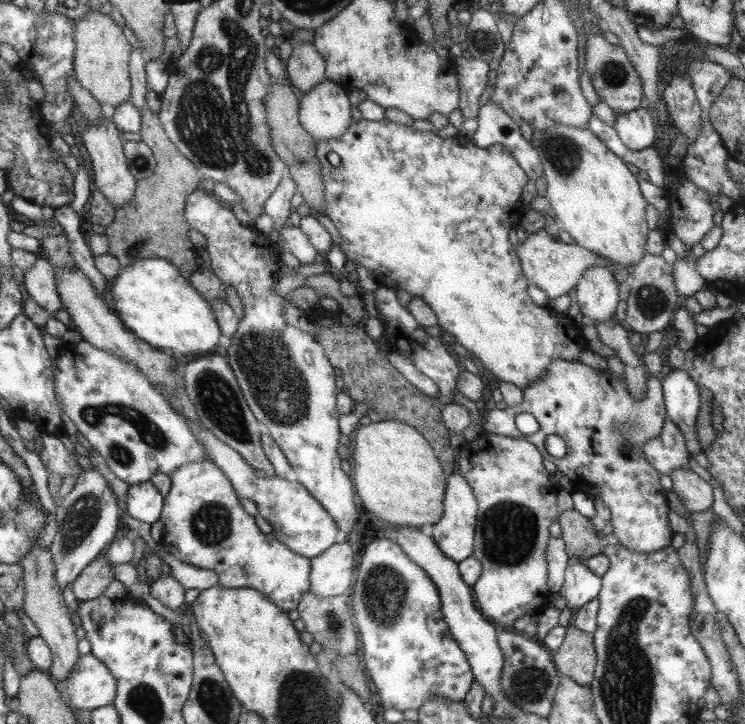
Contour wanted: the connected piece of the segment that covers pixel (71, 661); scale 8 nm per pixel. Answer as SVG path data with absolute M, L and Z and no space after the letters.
M41 540L33 543L31 552L20 560L24 571L25 598L23 601L24 612L30 617L32 622L38 627L39 637L47 642L51 648L54 664L48 670L50 676L56 680L66 680L70 670L74 668L76 662L79 662L81 654L78 653L78 638L74 634L74 624L70 620L70 612L64 604L64 598L60 594L60 586L56 582L56 564L52 562L50 550L40 547Z

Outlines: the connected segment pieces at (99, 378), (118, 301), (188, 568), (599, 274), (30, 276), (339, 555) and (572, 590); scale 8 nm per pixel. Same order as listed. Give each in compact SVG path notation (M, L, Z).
M83 339L78 343L64 342L54 379L56 396L64 404L64 412L68 414L68 418L104 458L112 473L126 484L140 485L151 481L157 473L171 476L189 463L211 461L186 419L170 406L164 394L152 386L136 366L124 362L118 354L100 350Z
M168 259L140 260L114 278L112 302L127 328L150 345L176 354L198 354L222 348L223 331L215 310Z
M160 544L154 548L154 552L160 556L160 559L164 564L168 564L172 569L172 575L183 584L185 588L196 588L196 590L204 590L206 586L216 586L218 584L218 574L213 571L206 571L203 568L192 566L182 562L166 549L160 548Z
M596 266L584 273L576 286L576 294L586 322L610 322L620 300L620 290L615 275L606 267Z
M36 259L31 270L20 274L22 289L30 299L54 316L63 307L56 288L56 277L48 259Z
M344 538L341 543L311 559L312 594L319 598L329 598L342 594L352 584L354 554Z
M570 556L567 564L566 580L559 594L566 598L570 609L588 605L588 602L599 596L603 577L592 573L586 562L576 556Z

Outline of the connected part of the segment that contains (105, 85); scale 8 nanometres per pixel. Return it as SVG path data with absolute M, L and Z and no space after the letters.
M89 11L83 18L76 20L76 80L101 104L116 107L128 102L132 92L131 76L128 76L128 58L131 58L132 46L122 34L122 28L110 16L97 11Z

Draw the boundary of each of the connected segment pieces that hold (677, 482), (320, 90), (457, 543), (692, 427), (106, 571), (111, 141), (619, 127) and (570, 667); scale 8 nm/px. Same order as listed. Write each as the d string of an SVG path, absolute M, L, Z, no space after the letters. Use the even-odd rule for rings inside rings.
M690 469L672 472L670 476L674 483L672 491L678 495L678 498L682 501L690 514L695 512L704 512L712 508L714 503L714 492L713 486L708 484L708 482L705 482Z
M324 79L320 85L316 85L314 89L306 94L299 96L299 122L300 125L316 140L328 140L339 138L346 133L351 126L352 114L350 114L350 100L348 94L344 92L344 88L340 88L337 82L332 79Z
M452 474L447 486L447 498L444 500L444 518L434 525L432 539L438 544L448 558L454 559L457 563L472 557L475 549L474 530L478 520L479 502L475 498L474 491L468 485L466 479L460 474Z
M672 369L661 382L667 418L684 433L684 442L689 454L700 454L703 449L700 447L696 430L701 404L698 384L682 369Z
M105 556L95 559L72 583L78 601L92 601L104 594L106 587L114 580L112 562Z
M103 117L102 121L95 123L94 126L84 128L81 133L84 146L88 150L92 159L94 169L94 184L96 188L120 209L120 206L128 204L134 200L136 193L135 175L131 173L130 163L127 161L126 152L123 150L123 140L120 138L120 131L113 124Z
M640 107L632 112L617 115L613 127L630 150L644 150L655 144L656 125L648 108Z
M574 625L567 627L564 642L554 653L560 674L575 679L580 685L590 685L595 680L598 655L594 637L589 633Z

